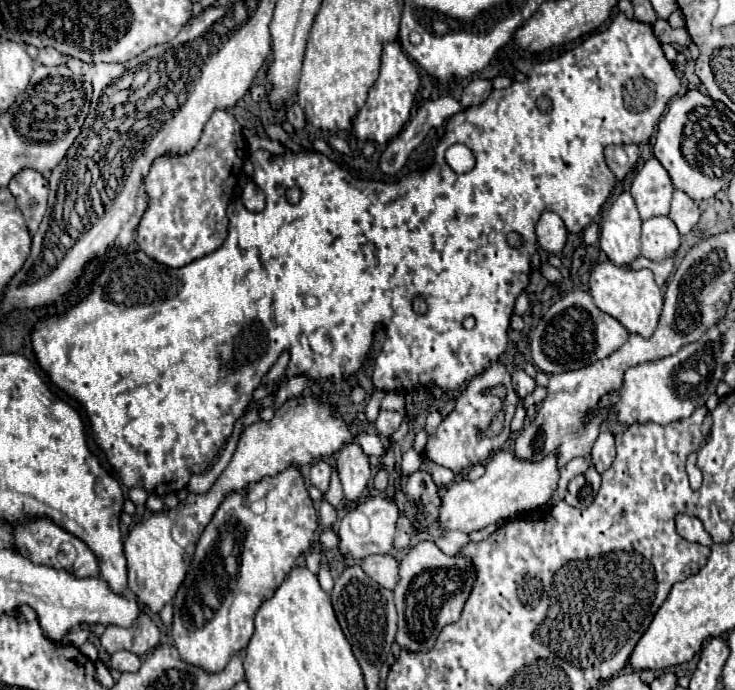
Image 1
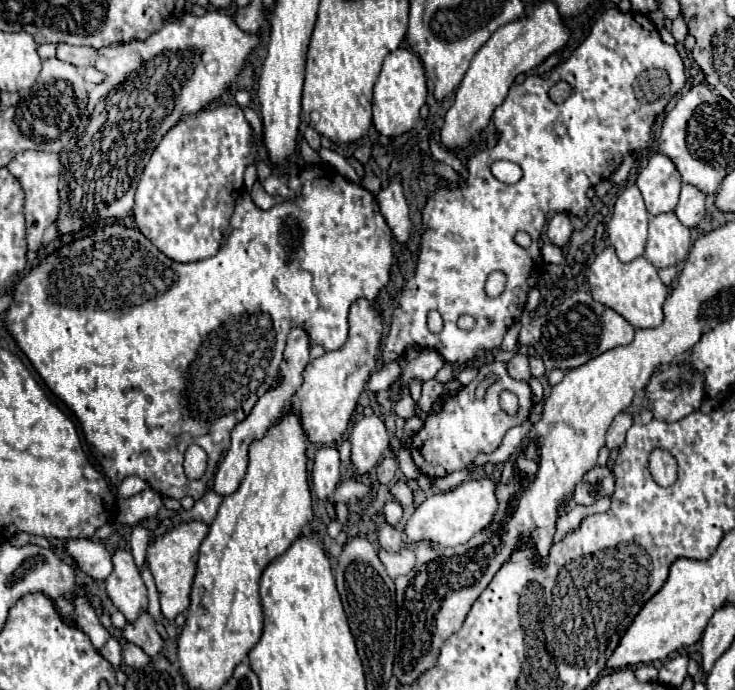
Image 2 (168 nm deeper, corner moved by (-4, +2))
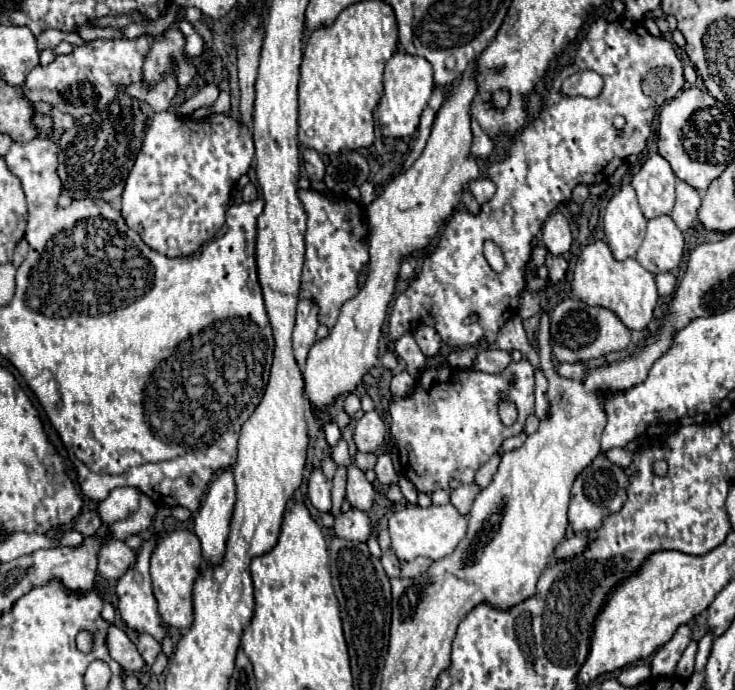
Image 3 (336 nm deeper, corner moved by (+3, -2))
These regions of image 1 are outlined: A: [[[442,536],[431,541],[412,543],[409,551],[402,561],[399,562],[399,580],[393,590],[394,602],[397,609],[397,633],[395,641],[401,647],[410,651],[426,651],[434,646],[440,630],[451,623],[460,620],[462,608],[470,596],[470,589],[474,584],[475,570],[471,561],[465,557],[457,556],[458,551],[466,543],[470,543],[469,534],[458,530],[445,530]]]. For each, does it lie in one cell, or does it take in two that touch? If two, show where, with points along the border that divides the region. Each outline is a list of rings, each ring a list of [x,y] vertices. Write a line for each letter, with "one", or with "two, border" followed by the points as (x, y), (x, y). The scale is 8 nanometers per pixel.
A: two, border (434, 539), (434, 543), (444, 553), (456, 555)

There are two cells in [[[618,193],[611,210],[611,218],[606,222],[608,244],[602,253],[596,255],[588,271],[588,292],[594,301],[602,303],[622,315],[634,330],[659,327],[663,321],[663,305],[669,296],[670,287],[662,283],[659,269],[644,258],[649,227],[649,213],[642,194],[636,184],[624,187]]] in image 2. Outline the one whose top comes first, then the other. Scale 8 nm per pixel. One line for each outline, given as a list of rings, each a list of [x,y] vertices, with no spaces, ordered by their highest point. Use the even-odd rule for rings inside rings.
[[[636,184],[623,190],[622,195],[621,191],[618,193],[611,218],[606,222],[606,238],[618,259],[628,263],[644,254],[650,216]]]
[[[606,244],[606,249],[596,255],[588,271],[588,292],[594,301],[602,303],[622,315],[634,330],[659,327],[663,321],[663,305],[669,296],[670,287],[662,283],[659,269],[644,258],[636,257],[634,261],[623,263],[618,259],[615,249]]]

